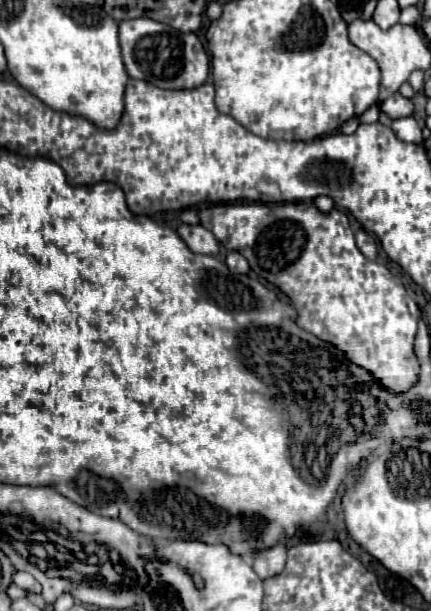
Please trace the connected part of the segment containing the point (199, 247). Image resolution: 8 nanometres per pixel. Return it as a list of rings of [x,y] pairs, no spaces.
[[[181,224],[177,228],[177,234],[197,254],[217,254],[219,252],[219,242],[215,244],[215,236],[209,230],[205,230],[201,224],[195,224],[195,226]]]

